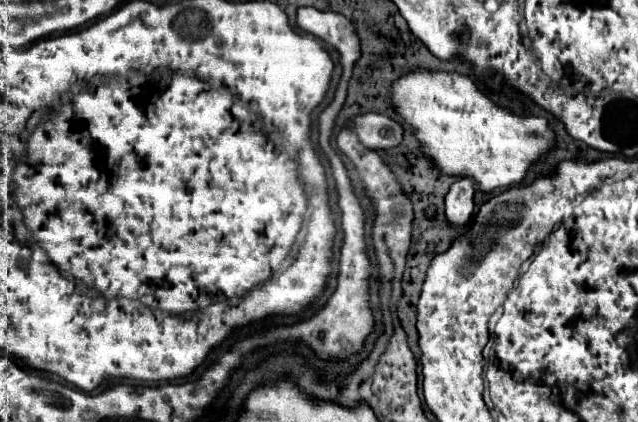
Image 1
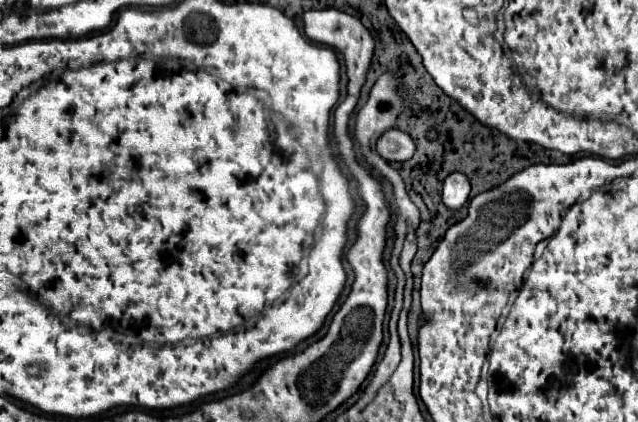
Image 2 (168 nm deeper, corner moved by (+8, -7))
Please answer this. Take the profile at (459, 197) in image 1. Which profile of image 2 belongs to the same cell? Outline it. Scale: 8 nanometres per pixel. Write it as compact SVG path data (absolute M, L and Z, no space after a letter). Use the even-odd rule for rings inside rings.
M455 171L455 173L447 175L447 179L443 183L443 203L449 209L459 209L467 201L469 191L471 191L469 179L463 173Z

